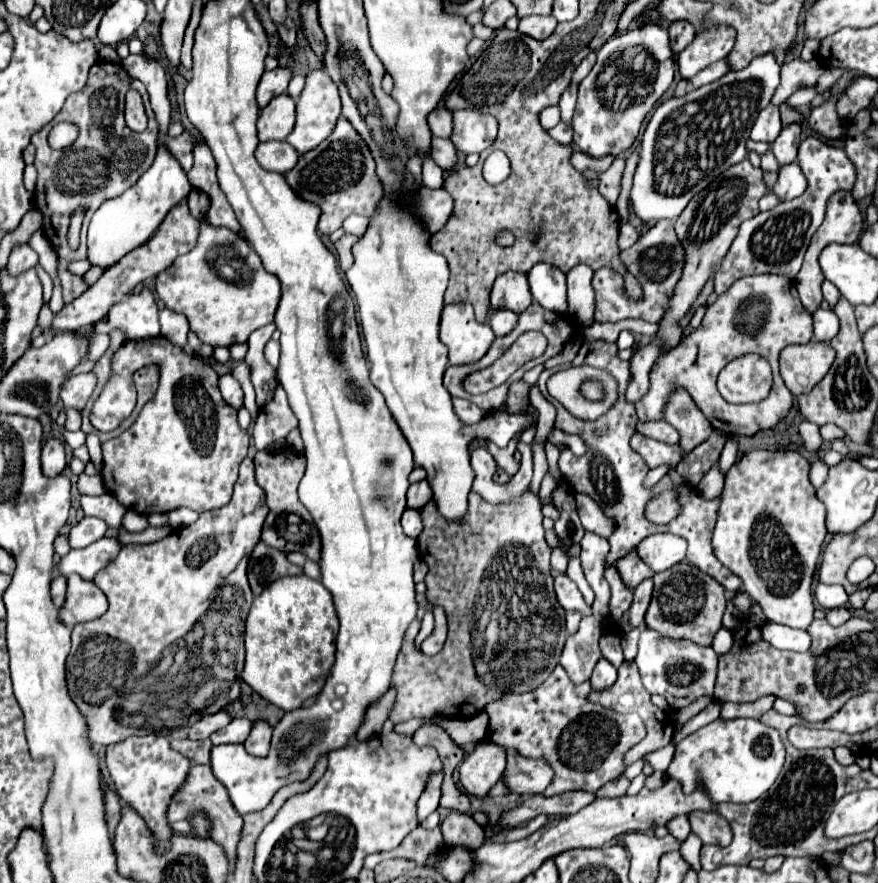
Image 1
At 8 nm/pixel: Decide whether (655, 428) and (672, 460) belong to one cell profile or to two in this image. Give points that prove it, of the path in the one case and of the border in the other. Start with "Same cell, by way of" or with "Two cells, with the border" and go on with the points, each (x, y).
Two cells, with the border (636, 432), (639, 432), (640, 434), (647, 436), (648, 438), (659, 440), (660, 442), (666, 444), (679, 443)

